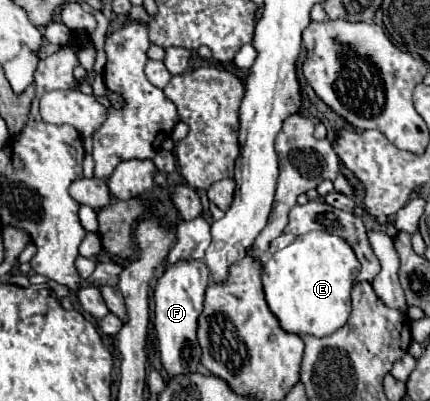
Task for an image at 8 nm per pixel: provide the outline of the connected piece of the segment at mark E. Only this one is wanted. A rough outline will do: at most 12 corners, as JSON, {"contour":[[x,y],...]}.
{"contour":[[325,231],[263,265],[287,333],[325,337],[351,315],[359,261]]}

